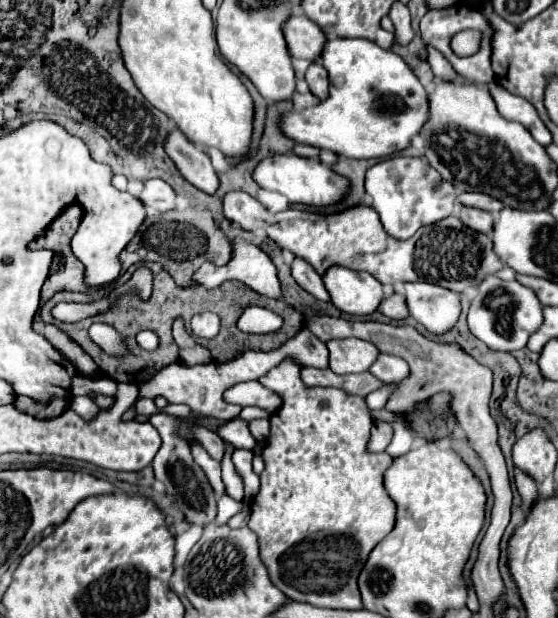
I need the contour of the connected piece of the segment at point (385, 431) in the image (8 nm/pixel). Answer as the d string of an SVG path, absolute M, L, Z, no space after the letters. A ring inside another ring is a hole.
M375 421L373 429L371 429L371 439L369 439L369 451L385 451L385 447L389 445L393 435L393 429L389 423L385 421Z

